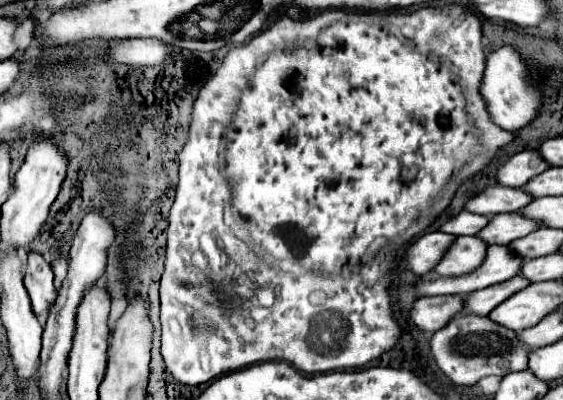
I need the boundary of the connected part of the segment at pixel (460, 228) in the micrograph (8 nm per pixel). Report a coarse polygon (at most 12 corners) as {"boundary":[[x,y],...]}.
{"boundary":[[467,210],[439,226],[441,232],[477,234],[489,220]]}

